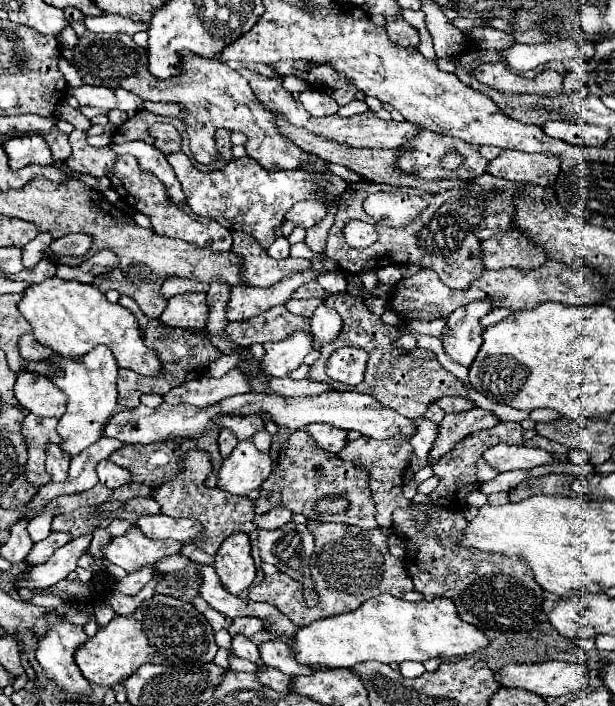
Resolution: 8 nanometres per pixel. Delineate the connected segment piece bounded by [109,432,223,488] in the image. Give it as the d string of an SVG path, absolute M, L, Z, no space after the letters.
M211 432L203 438L197 438L197 440L183 440L183 442L157 442L153 446L121 446L119 450L115 450L113 456L109 456L109 460L113 464L121 464L125 470L129 470L131 478L133 478L133 484L145 484L149 488L157 488L157 486L163 486L165 482L177 478L179 470L181 470L181 458L189 452L189 450L203 450L211 456L211 464L213 464L213 470L209 474L209 478L205 480L205 486L209 488L215 488L217 484L217 470L221 466L221 454L219 454L219 446L217 446L217 434L219 432Z

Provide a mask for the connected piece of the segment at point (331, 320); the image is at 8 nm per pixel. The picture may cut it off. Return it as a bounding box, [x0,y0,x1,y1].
[309,304,341,350]

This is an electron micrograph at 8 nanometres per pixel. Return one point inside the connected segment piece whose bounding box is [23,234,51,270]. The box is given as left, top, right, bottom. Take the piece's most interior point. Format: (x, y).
(33, 252)

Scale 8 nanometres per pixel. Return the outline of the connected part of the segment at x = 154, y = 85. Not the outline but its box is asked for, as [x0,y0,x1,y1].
[71,30,311,170]

